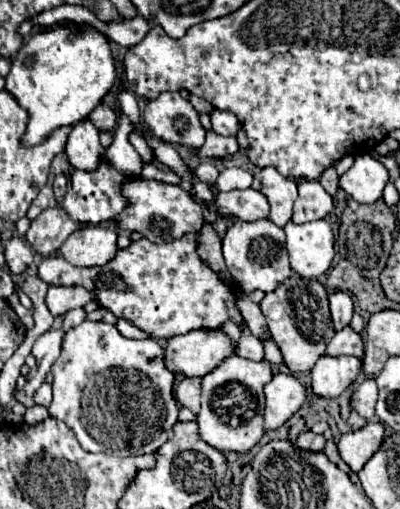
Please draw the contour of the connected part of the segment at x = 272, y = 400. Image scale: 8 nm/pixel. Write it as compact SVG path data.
M274 374L274 378L264 386L264 394L264 430L278 430L300 410L306 400L304 386L292 374Z

